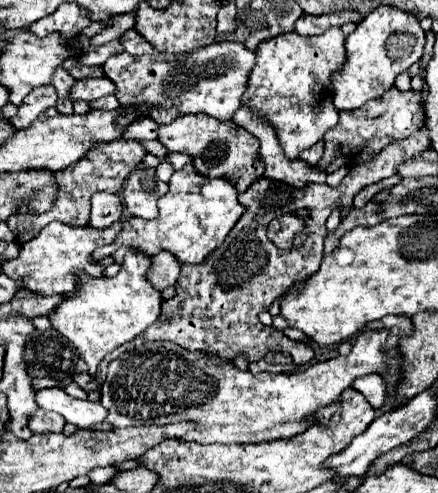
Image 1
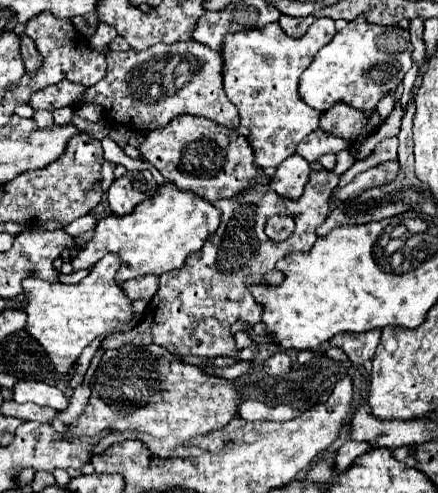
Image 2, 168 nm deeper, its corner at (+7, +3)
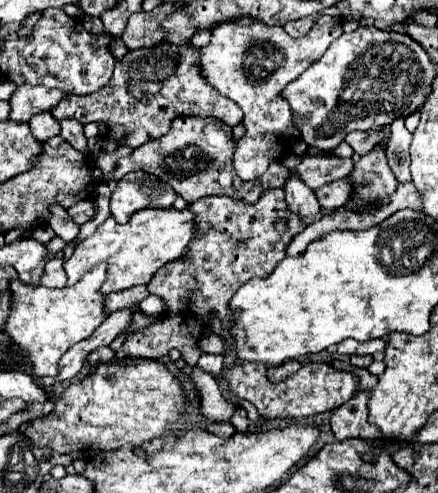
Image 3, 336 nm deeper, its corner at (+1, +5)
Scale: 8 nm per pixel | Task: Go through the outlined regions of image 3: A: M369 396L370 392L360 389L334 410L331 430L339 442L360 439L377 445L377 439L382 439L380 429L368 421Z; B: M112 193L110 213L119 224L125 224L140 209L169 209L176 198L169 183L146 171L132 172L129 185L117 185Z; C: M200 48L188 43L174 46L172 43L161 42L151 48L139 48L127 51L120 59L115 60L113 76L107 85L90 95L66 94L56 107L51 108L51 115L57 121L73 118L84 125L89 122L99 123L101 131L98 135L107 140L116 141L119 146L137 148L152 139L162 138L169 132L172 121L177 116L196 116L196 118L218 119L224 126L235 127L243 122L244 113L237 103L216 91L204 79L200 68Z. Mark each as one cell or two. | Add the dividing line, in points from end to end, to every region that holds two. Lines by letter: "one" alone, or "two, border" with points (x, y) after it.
A: one
B: one
C: one

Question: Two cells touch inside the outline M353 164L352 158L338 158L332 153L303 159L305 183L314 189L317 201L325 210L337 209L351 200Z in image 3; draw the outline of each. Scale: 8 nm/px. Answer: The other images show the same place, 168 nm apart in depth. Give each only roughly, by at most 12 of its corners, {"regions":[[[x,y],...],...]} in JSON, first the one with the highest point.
{"regions":[[[332,153],[303,159],[305,183],[319,189],[350,177],[352,158]],[[350,177],[314,190],[325,210],[344,206],[351,200],[354,183]]]}

